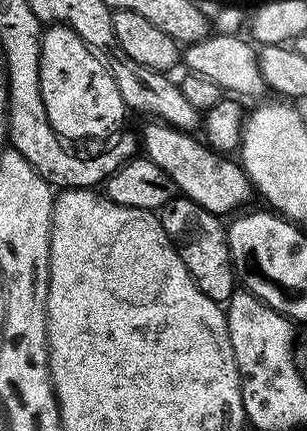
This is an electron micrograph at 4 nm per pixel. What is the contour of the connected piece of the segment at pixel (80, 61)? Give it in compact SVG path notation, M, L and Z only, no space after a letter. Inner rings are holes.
M51 24L44 29L39 83L47 119L60 138L103 138L120 129L125 107L121 92L117 92L117 80L102 57L68 26Z

